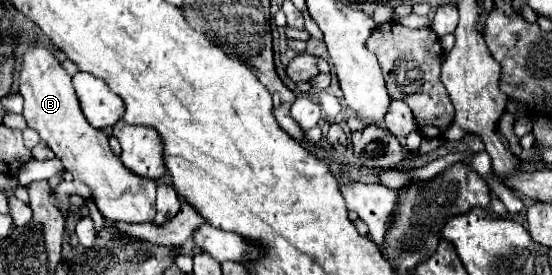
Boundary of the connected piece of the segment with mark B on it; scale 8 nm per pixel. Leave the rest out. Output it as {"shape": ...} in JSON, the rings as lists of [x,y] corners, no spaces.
{"shape":[[[30,44],[22,56],[20,94],[24,98],[24,118],[48,148],[64,162],[66,170],[88,184],[94,192],[94,204],[106,220],[112,222],[153,222],[156,214],[156,180],[130,172],[110,150],[108,134],[90,126],[80,110],[72,76],[62,68],[58,58],[44,44]]]}

